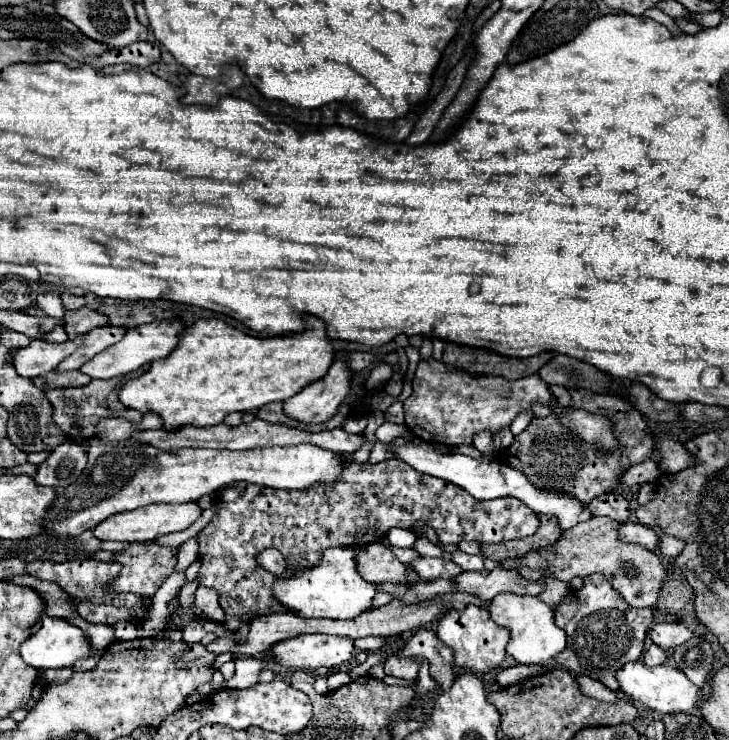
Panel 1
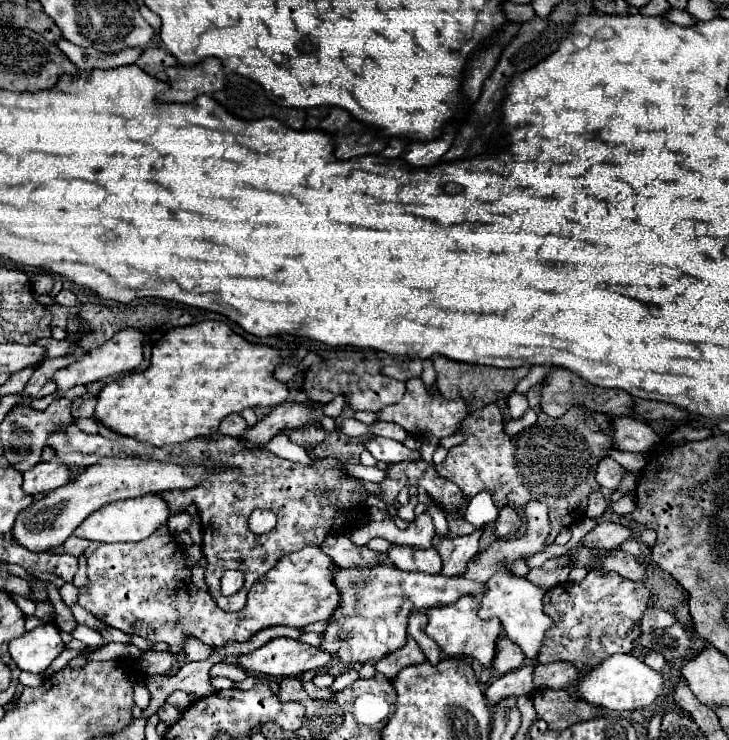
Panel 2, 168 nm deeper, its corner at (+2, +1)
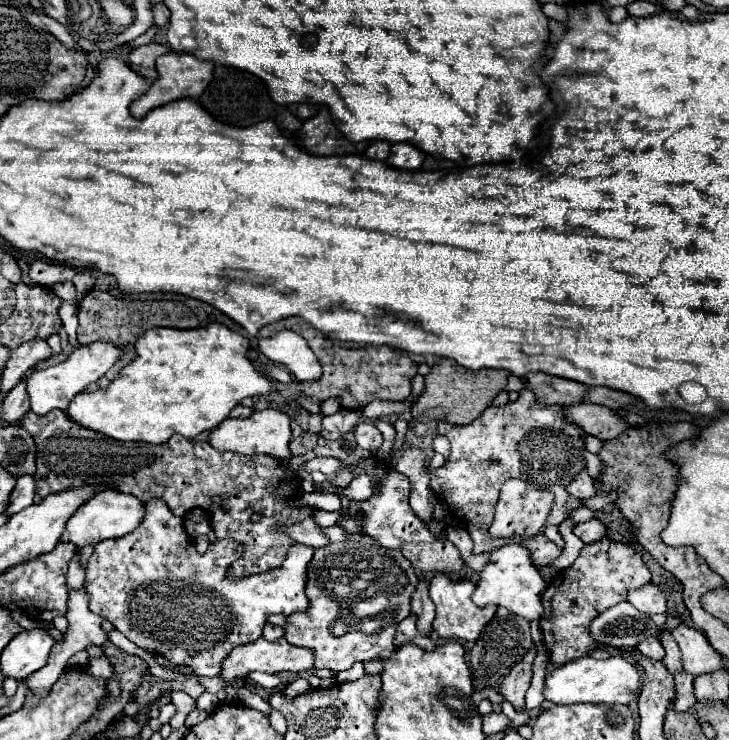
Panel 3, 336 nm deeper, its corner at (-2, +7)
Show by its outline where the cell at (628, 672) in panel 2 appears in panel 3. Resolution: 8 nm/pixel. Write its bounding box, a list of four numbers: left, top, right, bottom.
[544,656,642,704]

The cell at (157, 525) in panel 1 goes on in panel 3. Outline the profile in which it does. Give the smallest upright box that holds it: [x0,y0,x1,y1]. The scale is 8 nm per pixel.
[62,490,144,548]

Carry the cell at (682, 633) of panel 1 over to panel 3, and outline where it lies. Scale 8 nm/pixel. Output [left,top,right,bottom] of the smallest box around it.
[628,584,666,614]

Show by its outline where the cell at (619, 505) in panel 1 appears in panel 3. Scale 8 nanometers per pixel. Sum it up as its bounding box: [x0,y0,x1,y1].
[568,470,596,498]

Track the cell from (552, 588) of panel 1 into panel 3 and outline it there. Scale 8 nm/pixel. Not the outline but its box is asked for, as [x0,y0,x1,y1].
[574,518,606,544]

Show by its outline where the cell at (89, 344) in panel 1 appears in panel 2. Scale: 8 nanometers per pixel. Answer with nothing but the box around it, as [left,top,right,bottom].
[24,348,84,398]

